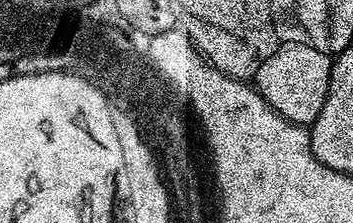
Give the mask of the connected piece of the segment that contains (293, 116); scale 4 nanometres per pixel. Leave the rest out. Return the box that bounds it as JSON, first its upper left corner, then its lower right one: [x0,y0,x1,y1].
[254,43,333,127]

